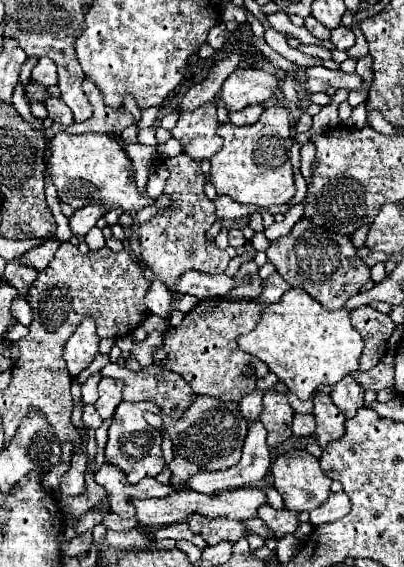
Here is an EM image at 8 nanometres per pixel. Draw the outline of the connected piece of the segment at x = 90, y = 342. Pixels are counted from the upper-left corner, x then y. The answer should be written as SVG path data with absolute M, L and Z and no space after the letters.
M86 316L76 332L68 338L68 346L64 348L64 360L70 376L78 376L98 354L100 338L96 334L96 326L92 316Z

